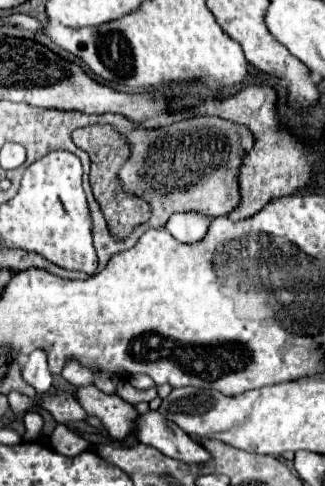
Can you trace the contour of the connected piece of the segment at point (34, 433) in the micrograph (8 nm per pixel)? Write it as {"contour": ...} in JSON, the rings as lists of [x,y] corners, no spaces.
{"contour":[[[27,411],[25,413],[25,427],[29,433],[29,437],[25,437],[25,441],[37,441],[41,437],[41,427],[43,427],[41,415],[35,411]]]}

